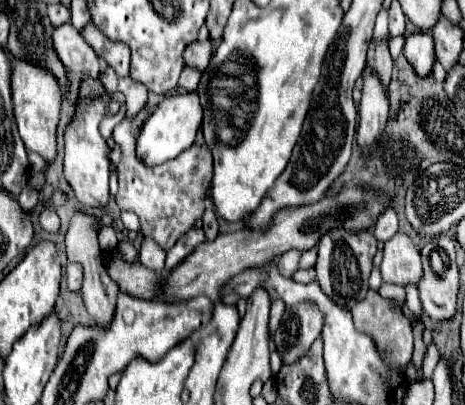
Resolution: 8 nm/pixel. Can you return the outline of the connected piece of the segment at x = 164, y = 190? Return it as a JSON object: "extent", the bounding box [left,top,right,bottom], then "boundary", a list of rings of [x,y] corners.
{"extent":[114,108,212,250],"boundary":[[[144,108],[134,120],[124,118],[114,128],[114,140],[122,146],[122,160],[118,166],[120,188],[116,202],[120,210],[134,212],[140,218],[140,232],[144,238],[152,238],[164,250],[170,250],[176,240],[188,232],[198,218],[204,214],[204,196],[212,180],[212,154],[206,146],[190,146],[178,158],[164,162],[162,166],[144,166],[136,160],[134,144],[140,124],[150,116]]]}

